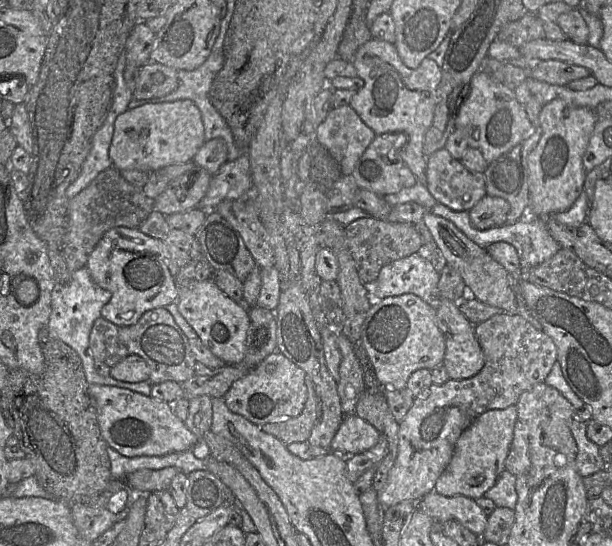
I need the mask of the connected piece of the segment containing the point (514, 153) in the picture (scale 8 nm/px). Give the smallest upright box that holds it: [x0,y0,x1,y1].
[483,95,542,224]

